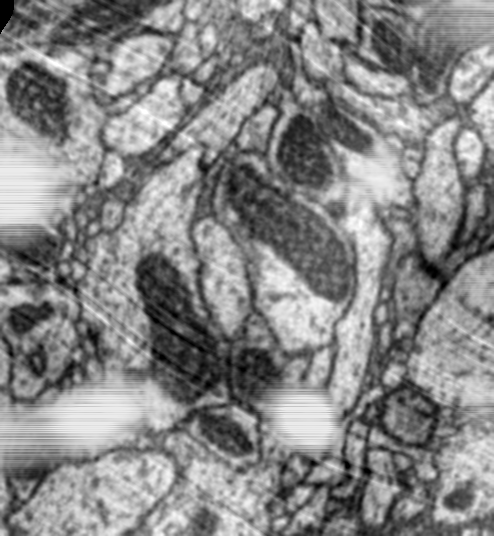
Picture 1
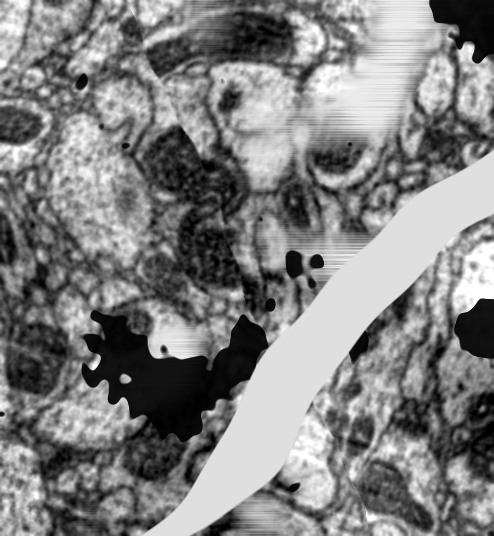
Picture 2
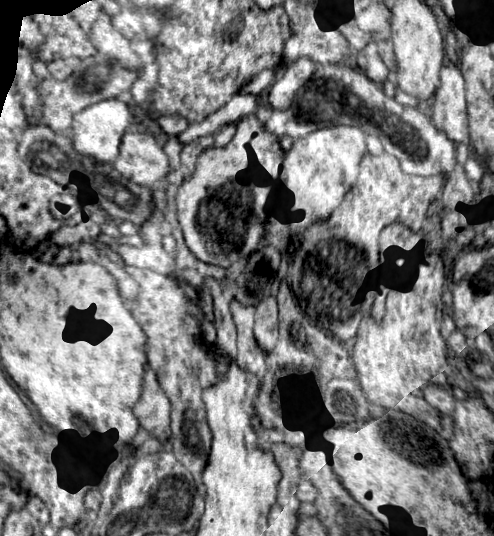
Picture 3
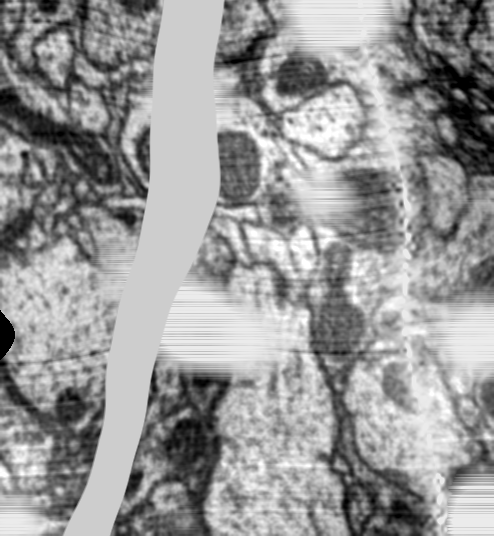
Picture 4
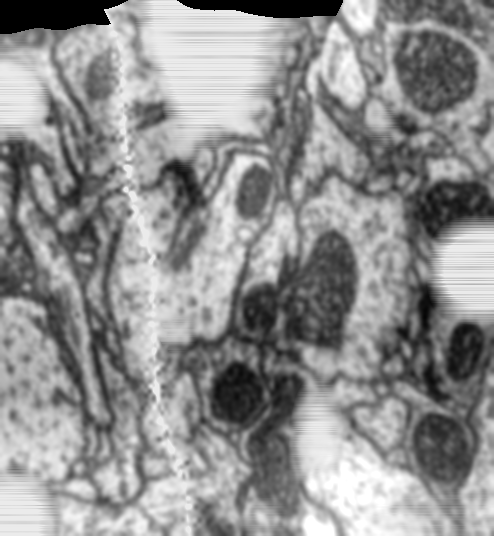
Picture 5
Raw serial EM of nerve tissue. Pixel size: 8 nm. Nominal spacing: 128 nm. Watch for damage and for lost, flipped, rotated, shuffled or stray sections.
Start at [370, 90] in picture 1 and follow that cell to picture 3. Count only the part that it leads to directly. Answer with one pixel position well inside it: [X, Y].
[313, 35]

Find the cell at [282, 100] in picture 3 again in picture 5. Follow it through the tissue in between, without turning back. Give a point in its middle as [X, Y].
[173, 141]

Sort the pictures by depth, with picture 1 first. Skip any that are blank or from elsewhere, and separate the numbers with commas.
1, 5, 2, 3, 4

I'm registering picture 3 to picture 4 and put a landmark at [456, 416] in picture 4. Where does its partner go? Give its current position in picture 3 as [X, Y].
[468, 500]

